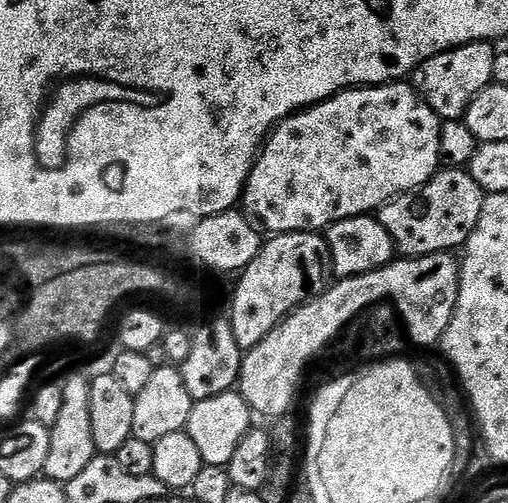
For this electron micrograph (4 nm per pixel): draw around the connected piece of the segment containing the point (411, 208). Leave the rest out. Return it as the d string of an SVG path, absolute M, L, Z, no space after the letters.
M442 168L424 186L412 190L379 208L376 219L392 238L395 253L402 258L454 252L465 245L480 222L484 193L466 168Z

